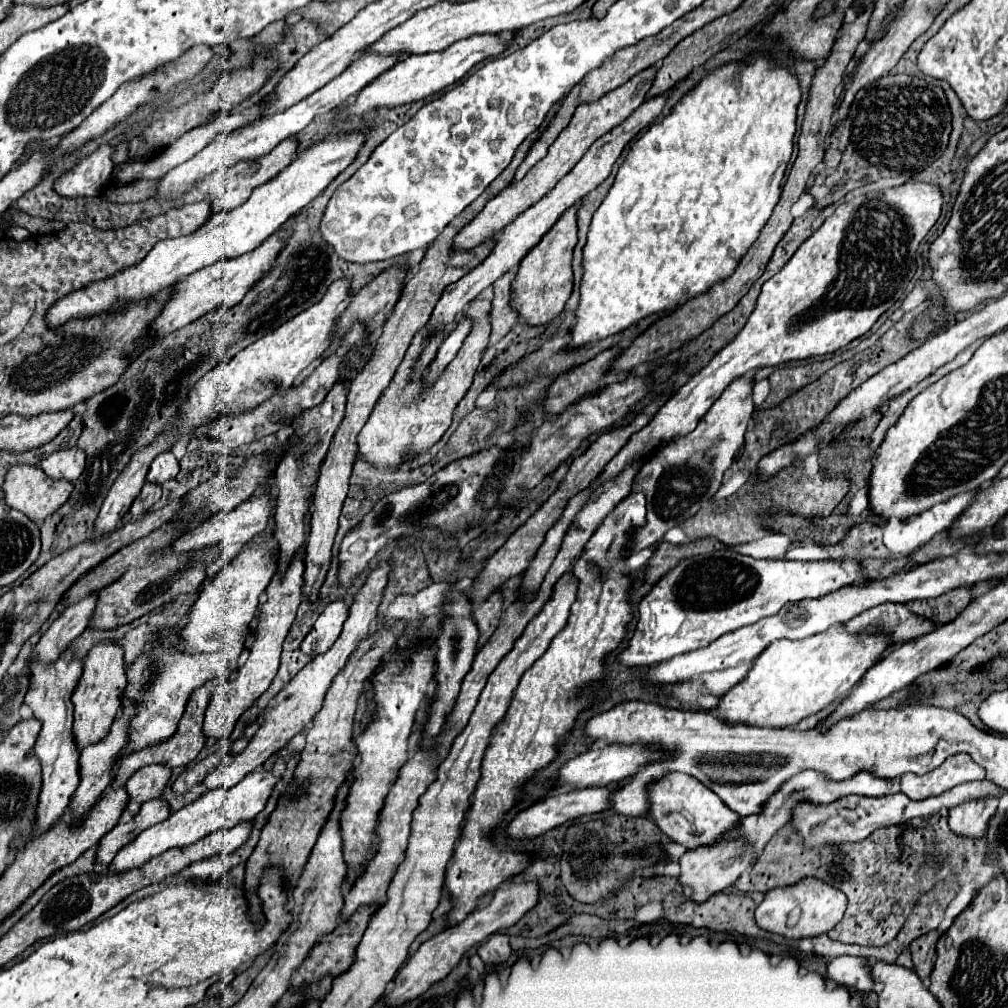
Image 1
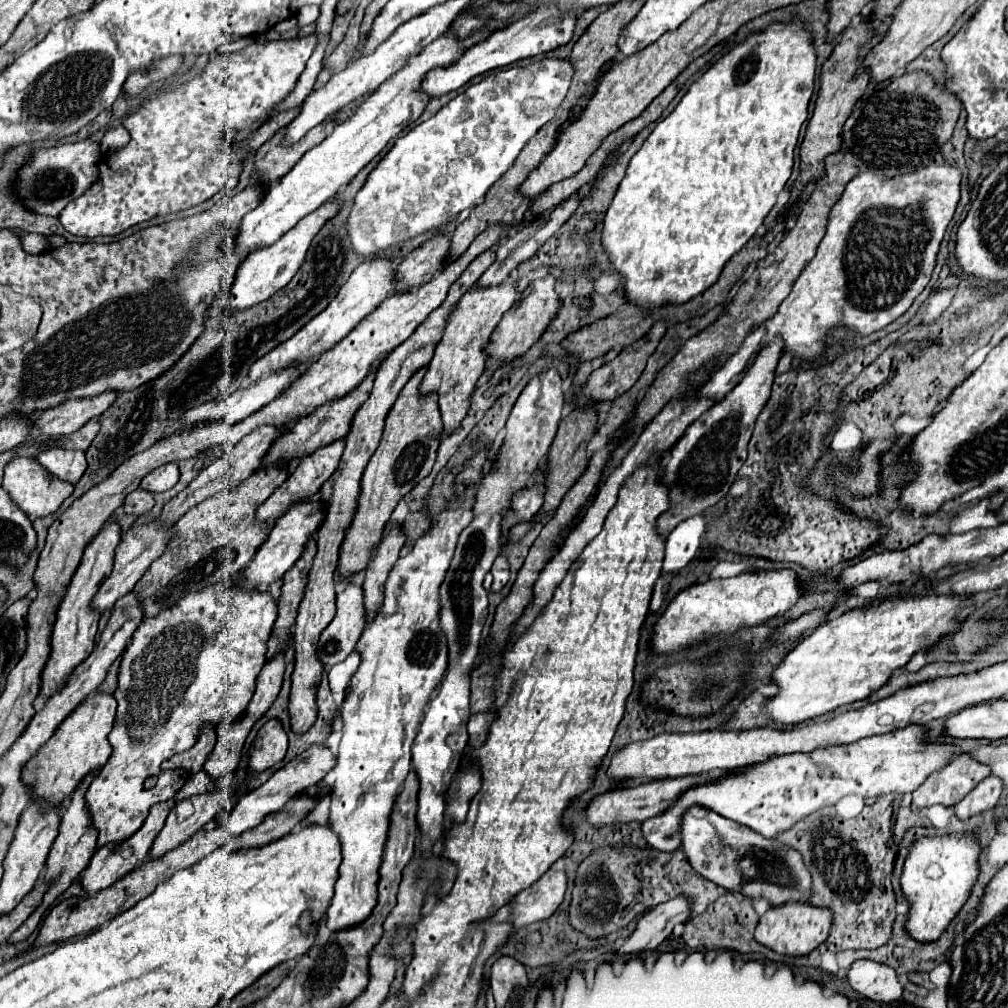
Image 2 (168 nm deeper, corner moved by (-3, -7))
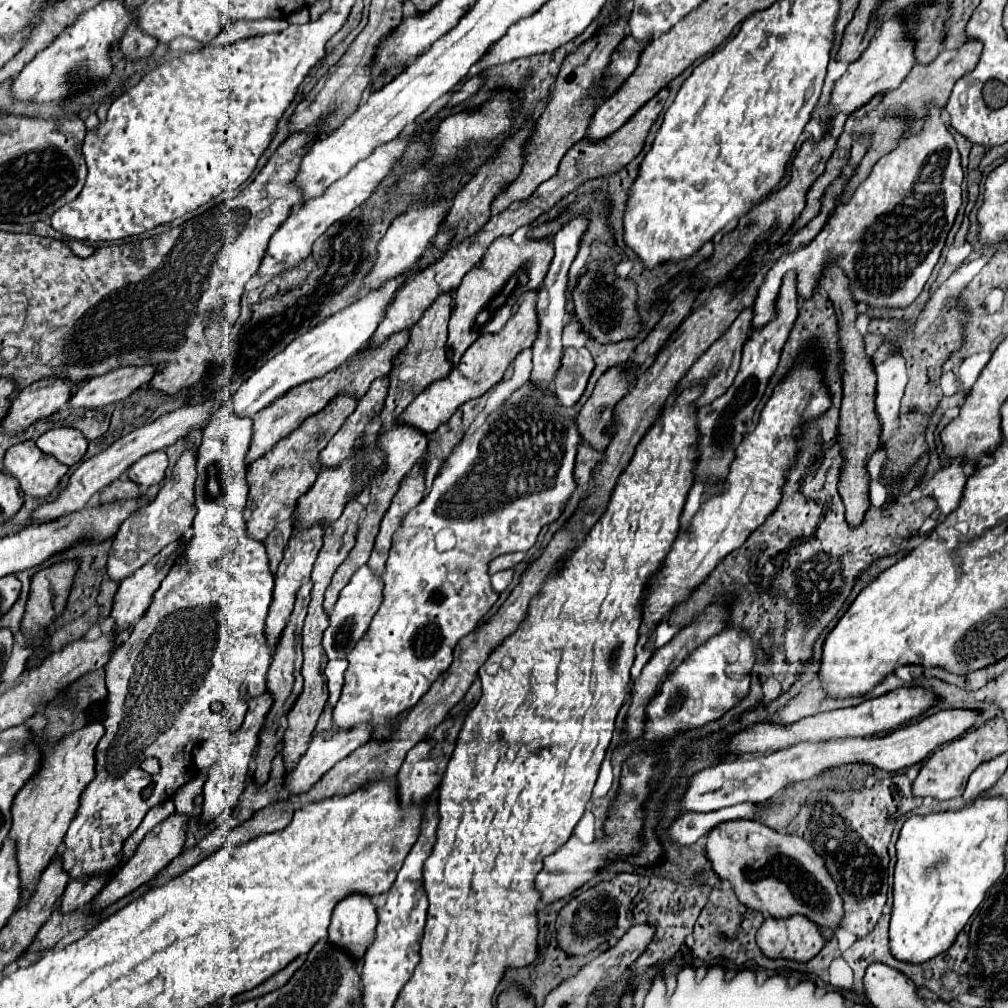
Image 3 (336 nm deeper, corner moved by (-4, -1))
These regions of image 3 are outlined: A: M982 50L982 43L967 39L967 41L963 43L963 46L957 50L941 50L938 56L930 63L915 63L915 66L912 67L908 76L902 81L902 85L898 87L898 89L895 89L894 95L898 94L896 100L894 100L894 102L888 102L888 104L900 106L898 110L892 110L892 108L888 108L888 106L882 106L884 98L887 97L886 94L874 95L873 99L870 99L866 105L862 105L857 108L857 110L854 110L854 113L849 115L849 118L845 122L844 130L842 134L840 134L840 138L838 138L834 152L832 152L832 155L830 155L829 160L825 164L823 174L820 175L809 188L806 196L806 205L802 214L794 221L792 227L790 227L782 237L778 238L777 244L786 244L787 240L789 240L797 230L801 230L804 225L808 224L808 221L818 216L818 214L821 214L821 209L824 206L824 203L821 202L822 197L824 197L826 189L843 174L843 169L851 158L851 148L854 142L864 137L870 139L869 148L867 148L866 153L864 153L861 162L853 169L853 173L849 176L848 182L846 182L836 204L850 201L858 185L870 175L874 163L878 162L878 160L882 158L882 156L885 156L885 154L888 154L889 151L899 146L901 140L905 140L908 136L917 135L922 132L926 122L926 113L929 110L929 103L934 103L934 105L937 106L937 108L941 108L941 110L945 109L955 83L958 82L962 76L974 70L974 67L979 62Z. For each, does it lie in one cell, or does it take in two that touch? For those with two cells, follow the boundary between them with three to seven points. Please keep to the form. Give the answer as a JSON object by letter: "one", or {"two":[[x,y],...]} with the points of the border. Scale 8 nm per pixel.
{"A":"one"}

